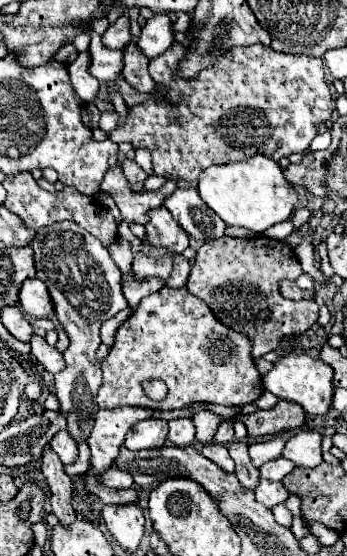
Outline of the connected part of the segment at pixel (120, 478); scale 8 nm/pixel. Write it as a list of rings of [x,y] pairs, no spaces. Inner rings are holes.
[[[108,469],[108,471],[104,471],[102,475],[100,475],[100,479],[98,479],[102,485],[106,485],[106,487],[110,487],[110,489],[128,489],[128,487],[132,487],[134,485],[134,481],[132,481],[132,477],[130,477],[130,473],[124,473],[124,471],[120,471],[120,469]]]

